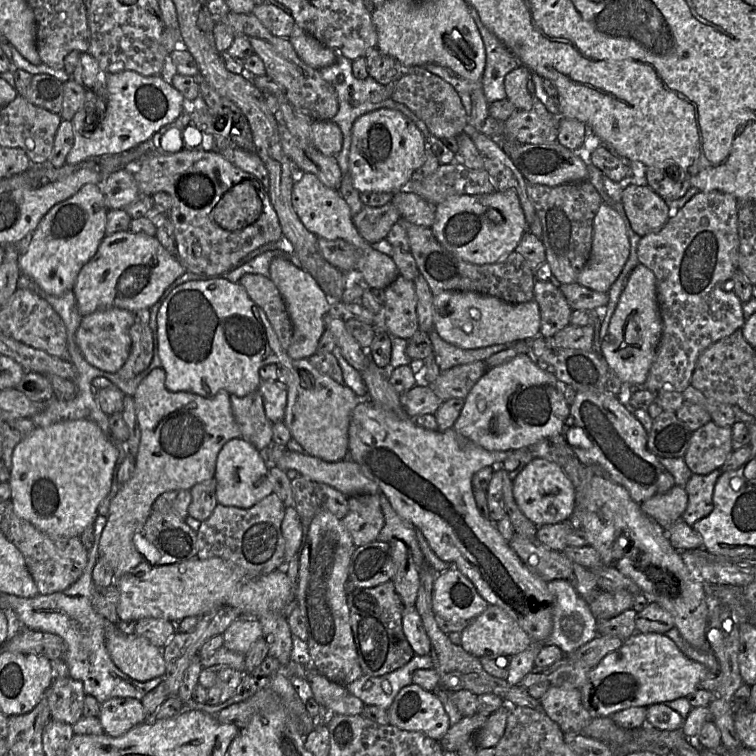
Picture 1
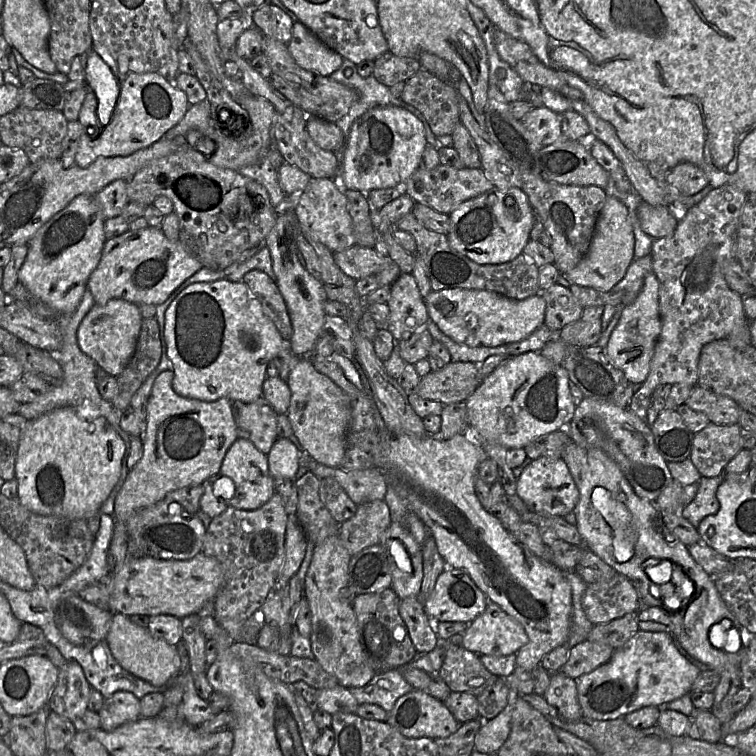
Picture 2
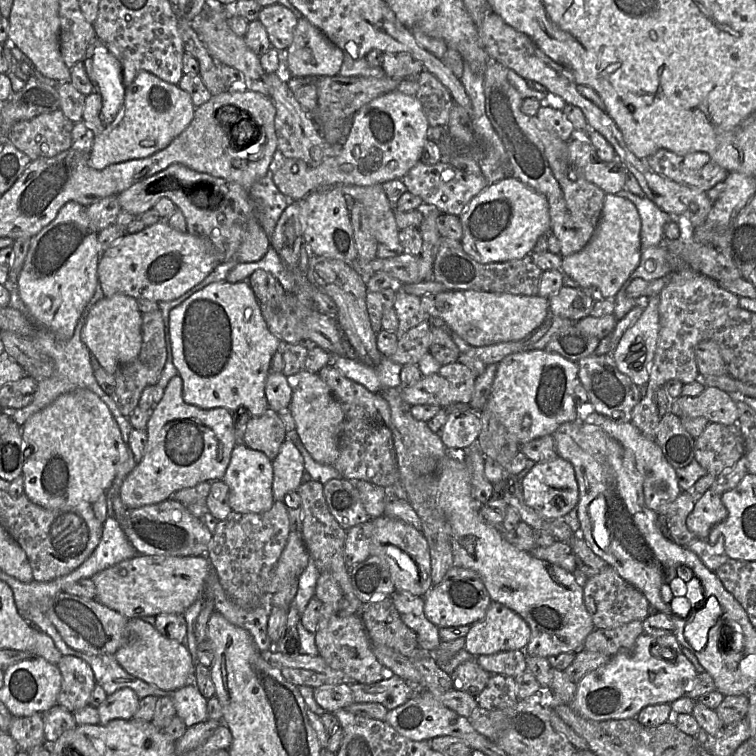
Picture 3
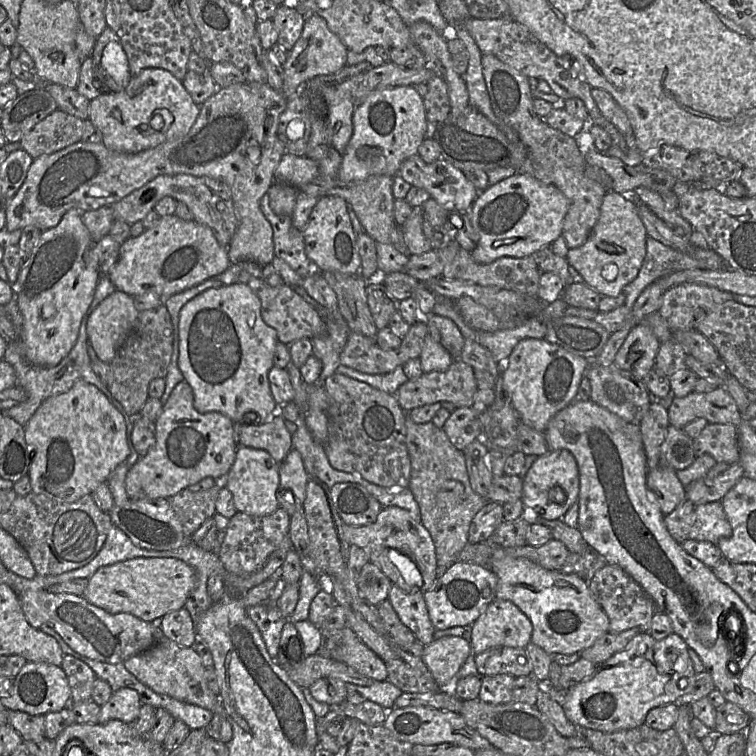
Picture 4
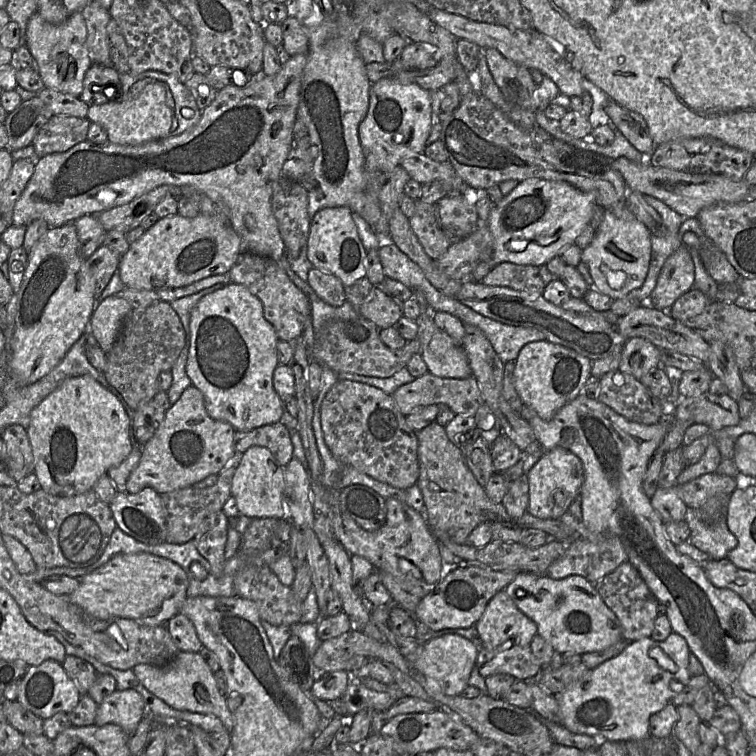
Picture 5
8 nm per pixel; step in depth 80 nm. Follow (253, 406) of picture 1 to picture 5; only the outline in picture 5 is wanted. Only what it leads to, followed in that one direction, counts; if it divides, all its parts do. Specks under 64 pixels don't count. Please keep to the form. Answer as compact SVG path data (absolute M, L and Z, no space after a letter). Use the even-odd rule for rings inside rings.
M281 422L254 428L250 431L235 431L234 448L241 455L251 447L268 449L282 467L293 458L291 432Z

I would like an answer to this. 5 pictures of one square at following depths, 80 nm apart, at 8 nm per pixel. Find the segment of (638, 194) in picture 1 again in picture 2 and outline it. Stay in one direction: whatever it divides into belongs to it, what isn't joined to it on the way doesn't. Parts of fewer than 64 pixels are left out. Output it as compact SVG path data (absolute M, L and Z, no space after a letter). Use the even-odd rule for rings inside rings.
M642 201L637 208L637 217L641 229L653 239L672 235L677 220L666 206L653 206Z

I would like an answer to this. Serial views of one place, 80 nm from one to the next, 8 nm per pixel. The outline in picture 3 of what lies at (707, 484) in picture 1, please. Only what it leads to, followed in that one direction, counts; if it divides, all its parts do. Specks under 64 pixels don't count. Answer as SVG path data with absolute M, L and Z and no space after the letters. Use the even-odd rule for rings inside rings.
M709 488L695 502L692 512L686 519L686 524L697 538L707 540L710 530L723 522L727 515L721 496Z

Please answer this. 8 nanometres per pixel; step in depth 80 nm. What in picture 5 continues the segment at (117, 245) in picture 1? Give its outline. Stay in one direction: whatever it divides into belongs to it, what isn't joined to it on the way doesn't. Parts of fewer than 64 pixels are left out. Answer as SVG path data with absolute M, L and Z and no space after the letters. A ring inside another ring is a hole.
M176 213L159 218L139 239L131 243L128 250L120 257L117 271L127 288L157 291L183 287L209 276L228 273L241 256L240 243L239 235L222 219L201 213L194 218L186 218Z

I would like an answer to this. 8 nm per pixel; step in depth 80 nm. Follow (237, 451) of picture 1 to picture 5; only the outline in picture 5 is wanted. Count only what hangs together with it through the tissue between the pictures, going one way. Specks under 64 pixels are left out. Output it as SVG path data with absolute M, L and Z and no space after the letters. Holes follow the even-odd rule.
M251 447L239 455L239 465L231 486L231 494L237 503L239 516L250 519L275 518L288 520L287 505L284 500L284 468L271 452L263 447Z

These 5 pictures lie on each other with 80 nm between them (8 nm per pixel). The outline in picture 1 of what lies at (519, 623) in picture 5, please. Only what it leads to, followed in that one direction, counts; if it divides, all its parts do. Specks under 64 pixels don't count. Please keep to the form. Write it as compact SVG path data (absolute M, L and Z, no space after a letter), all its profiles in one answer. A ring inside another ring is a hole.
M489 605L461 632L462 648L478 657L514 656L532 643L529 635L502 608Z

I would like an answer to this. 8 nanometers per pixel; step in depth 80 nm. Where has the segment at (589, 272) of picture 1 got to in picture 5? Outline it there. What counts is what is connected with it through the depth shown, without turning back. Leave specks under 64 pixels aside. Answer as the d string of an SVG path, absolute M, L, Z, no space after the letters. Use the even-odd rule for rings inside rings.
M604 210L603 218L591 242L582 249L581 262L589 269L593 287L613 300L640 288L645 281L651 257L651 232L635 216L620 218Z

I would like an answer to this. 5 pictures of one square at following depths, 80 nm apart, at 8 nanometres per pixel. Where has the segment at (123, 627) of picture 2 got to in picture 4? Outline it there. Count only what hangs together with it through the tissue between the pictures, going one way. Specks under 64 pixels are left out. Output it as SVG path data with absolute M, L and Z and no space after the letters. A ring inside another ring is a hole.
M162 630L161 638L153 647L127 659L123 664L131 674L154 692L200 706L225 717L225 709L220 695L214 694L207 686L206 667L201 657L193 647L181 646L165 637Z

